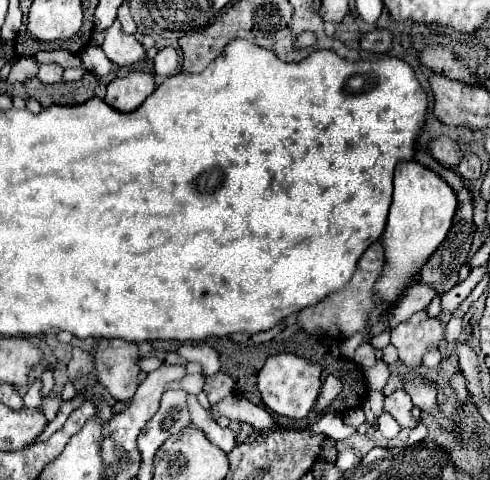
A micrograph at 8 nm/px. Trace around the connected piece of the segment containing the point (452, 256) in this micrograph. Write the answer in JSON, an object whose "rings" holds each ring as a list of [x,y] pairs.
{"rings":[[[416,147],[416,153],[414,153],[414,161],[426,165],[428,169],[436,171],[450,187],[452,191],[456,191],[456,197],[458,197],[458,209],[456,209],[456,219],[452,221],[452,227],[444,239],[444,243],[440,243],[440,247],[432,253],[432,257],[428,259],[428,263],[422,267],[420,271],[420,277],[422,277],[422,283],[428,283],[432,285],[438,295],[444,295],[448,289],[452,289],[456,283],[458,283],[458,269],[466,263],[466,255],[468,255],[468,249],[472,245],[472,237],[474,237],[474,223],[472,223],[472,199],[470,199],[470,191],[466,189],[466,183],[462,181],[462,177],[458,177],[458,173],[454,169],[448,169],[444,167],[442,163],[438,163],[430,153],[426,153],[422,147]]]}

